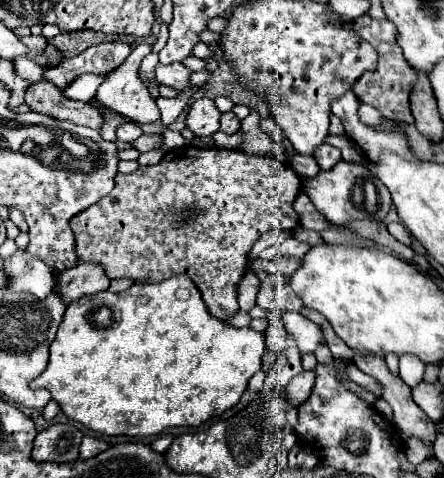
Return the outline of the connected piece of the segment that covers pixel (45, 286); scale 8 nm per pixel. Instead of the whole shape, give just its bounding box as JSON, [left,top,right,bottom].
[4,251,52,299]

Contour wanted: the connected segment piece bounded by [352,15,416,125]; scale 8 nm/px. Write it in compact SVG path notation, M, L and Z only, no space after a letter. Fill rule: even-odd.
M362 15L360 19L354 21L354 31L376 49L376 53L378 53L378 69L364 73L354 83L352 91L356 93L356 97L362 103L368 103L368 105L376 107L384 117L412 125L414 117L410 113L408 97L410 97L412 85L416 83L416 71L412 71L412 67L406 63L406 59L402 55L402 49L396 43L396 27L388 19L378 21L378 19L372 19L370 15Z

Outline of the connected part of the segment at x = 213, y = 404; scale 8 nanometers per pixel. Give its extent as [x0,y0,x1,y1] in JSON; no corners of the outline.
[30,275,264,437]

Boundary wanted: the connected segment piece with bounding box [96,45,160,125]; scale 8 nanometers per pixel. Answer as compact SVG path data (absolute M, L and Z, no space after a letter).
M138 45L138 47L128 55L128 59L126 59L116 71L112 71L112 73L106 77L106 81L100 85L98 95L96 95L102 105L106 105L106 107L118 111L118 113L124 115L126 119L136 121L136 123L140 123L140 125L144 125L144 123L154 123L154 121L160 119L160 109L158 109L156 101L154 101L152 95L148 93L144 81L138 77L140 61L142 61L142 57L146 57L150 51L152 51L152 45Z

